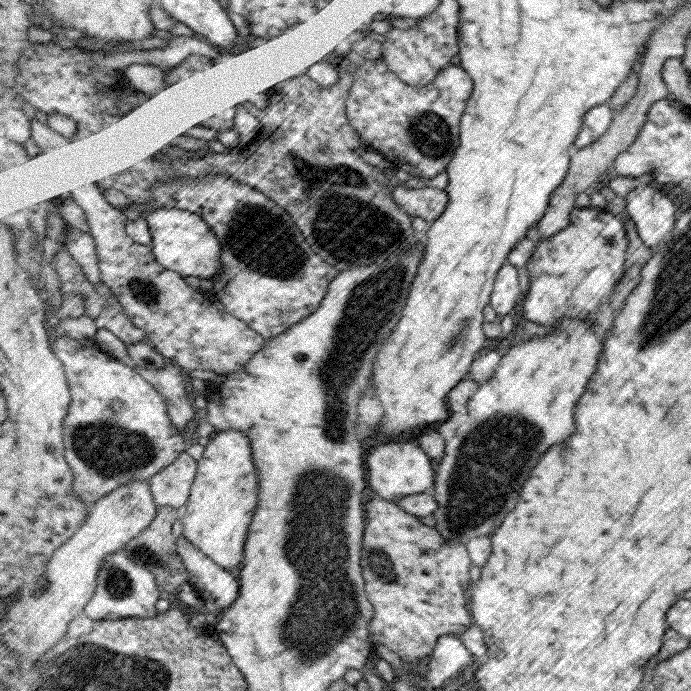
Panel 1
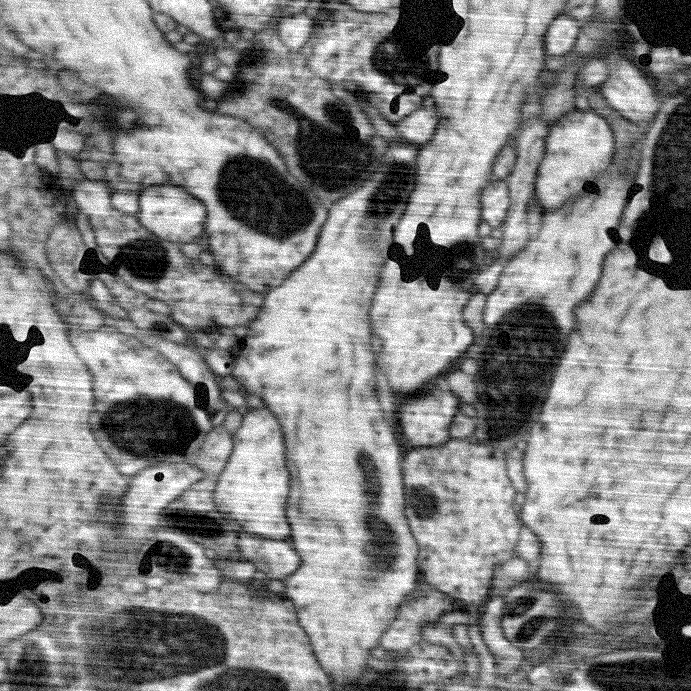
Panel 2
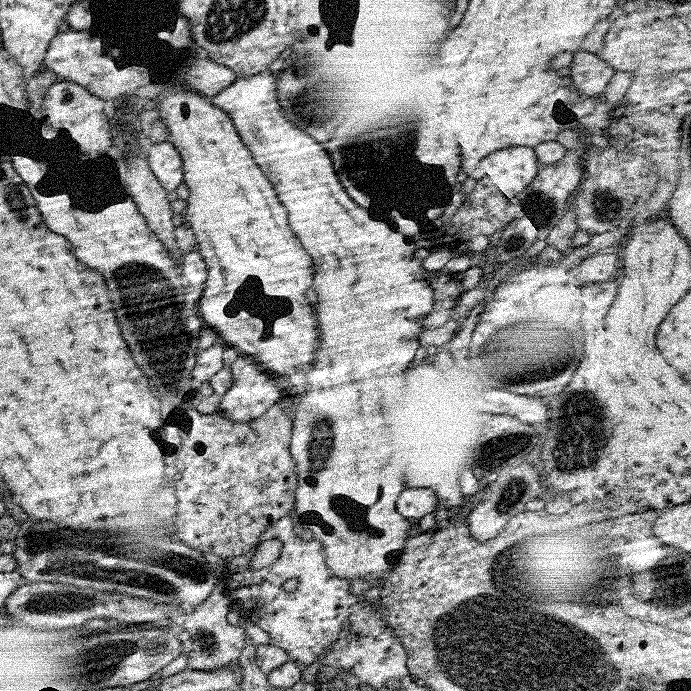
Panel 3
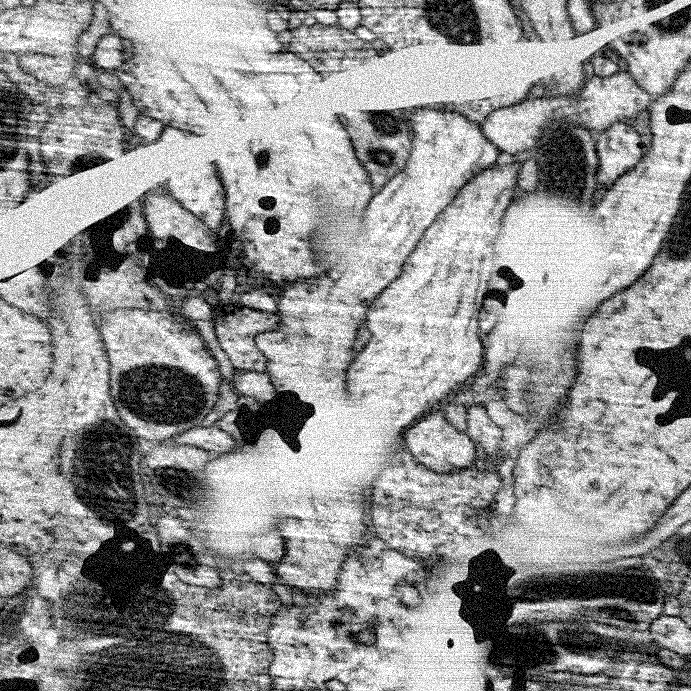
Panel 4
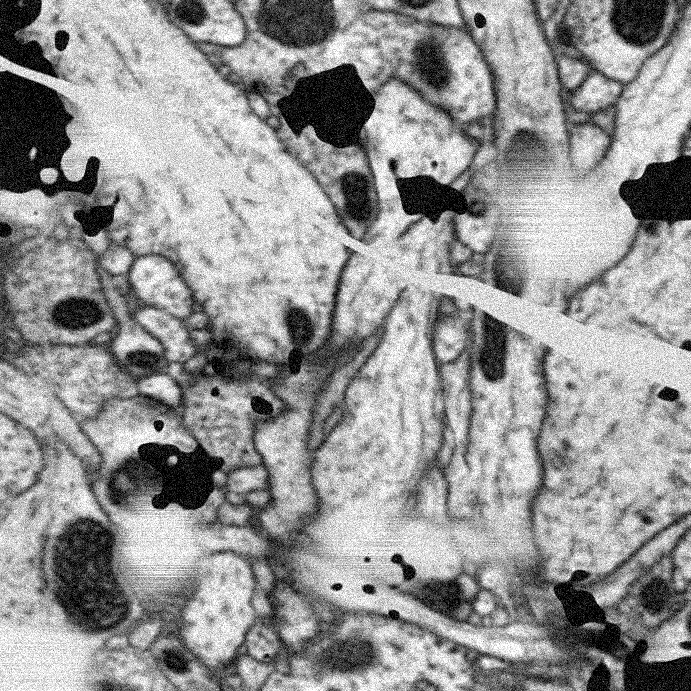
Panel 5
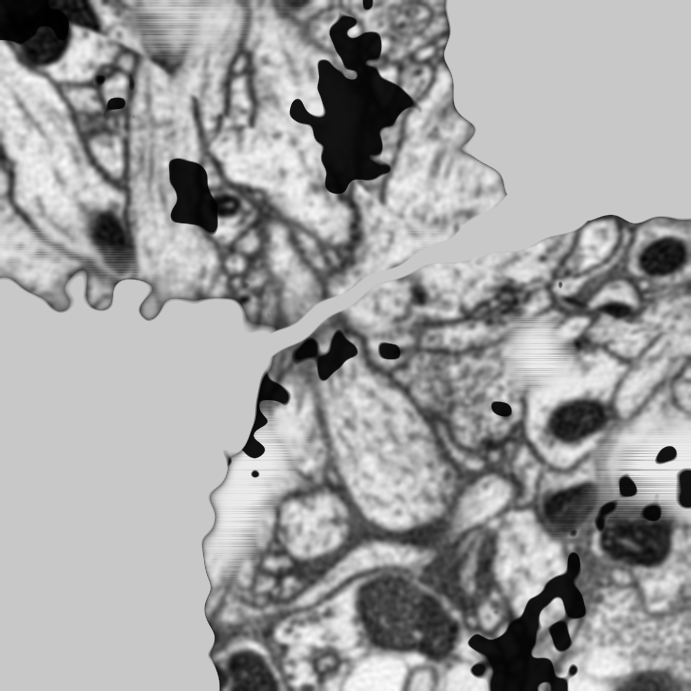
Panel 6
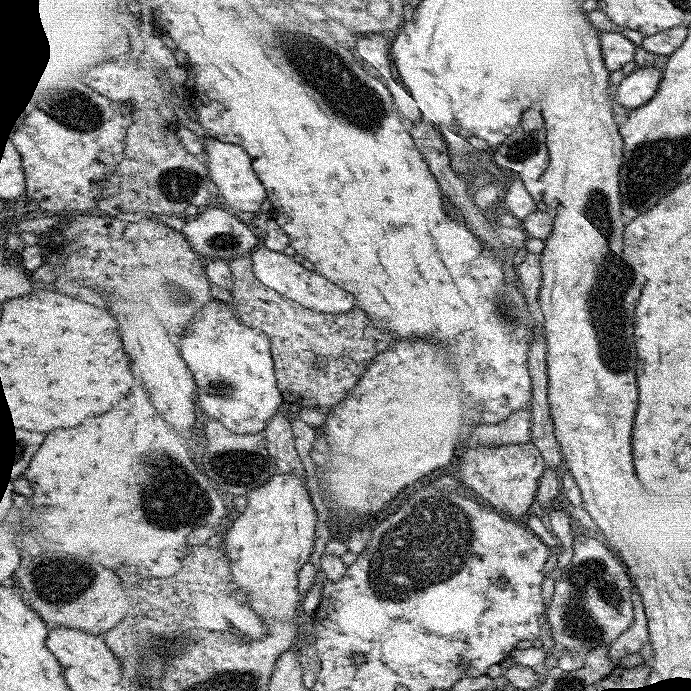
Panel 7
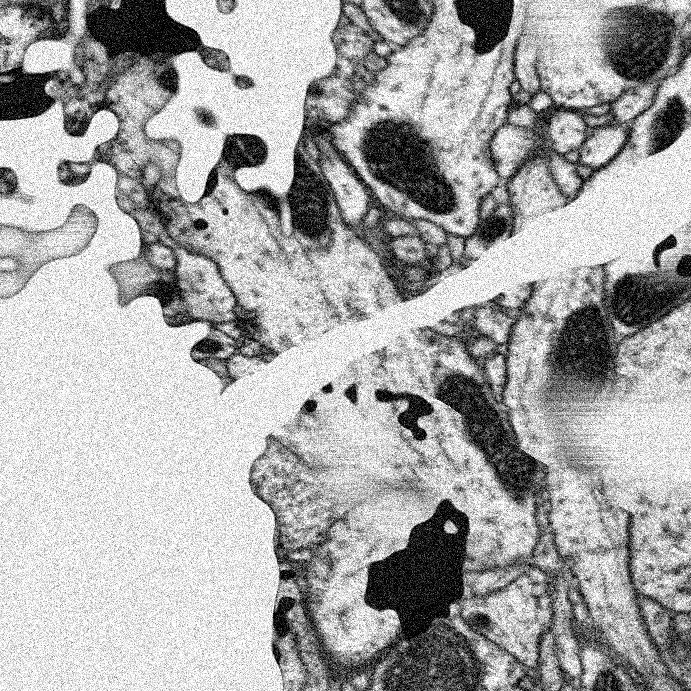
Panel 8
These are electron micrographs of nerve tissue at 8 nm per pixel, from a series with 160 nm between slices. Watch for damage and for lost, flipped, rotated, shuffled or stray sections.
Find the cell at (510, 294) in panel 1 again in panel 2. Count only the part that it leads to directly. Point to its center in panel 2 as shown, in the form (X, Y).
(496, 200)

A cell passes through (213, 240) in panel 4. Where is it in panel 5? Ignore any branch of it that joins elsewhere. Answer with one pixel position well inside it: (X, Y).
(181, 349)

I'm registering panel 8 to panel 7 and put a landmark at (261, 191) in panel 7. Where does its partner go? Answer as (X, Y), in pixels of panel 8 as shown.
(240, 302)

